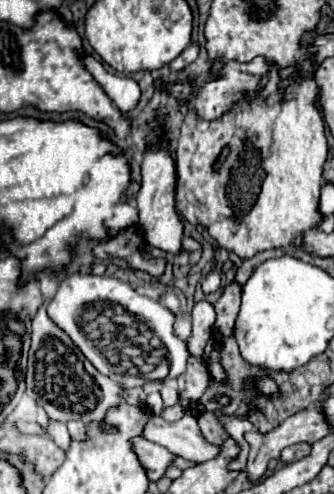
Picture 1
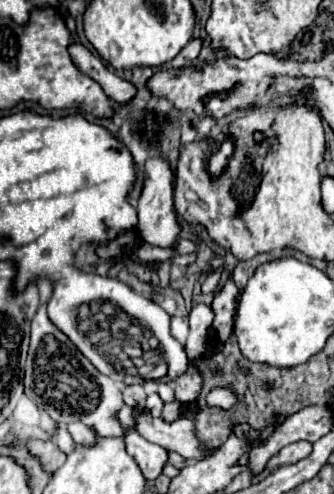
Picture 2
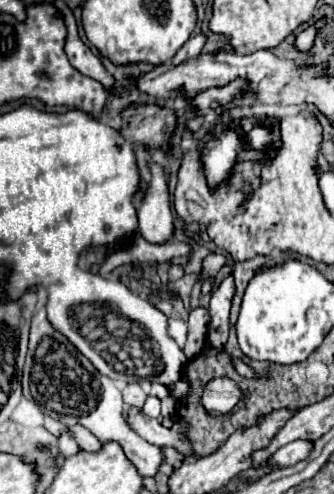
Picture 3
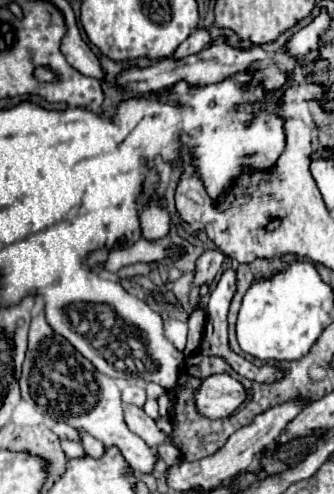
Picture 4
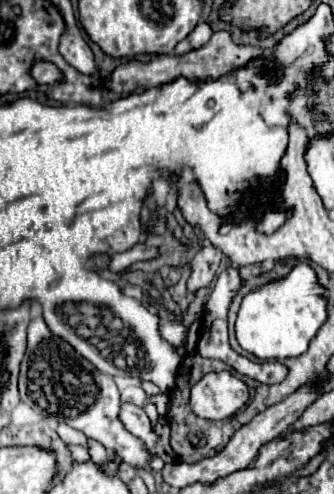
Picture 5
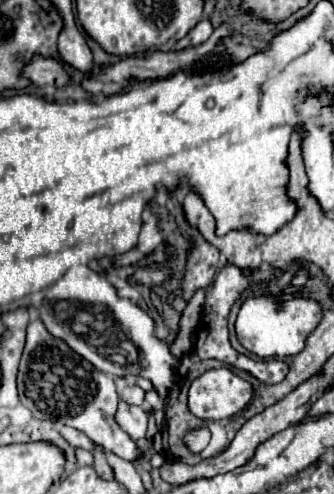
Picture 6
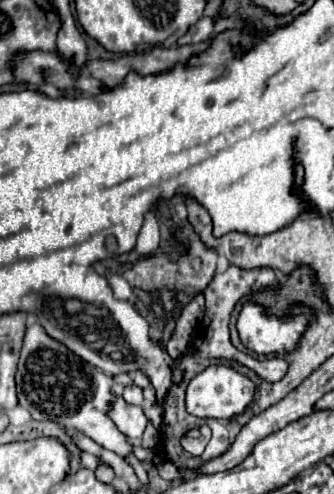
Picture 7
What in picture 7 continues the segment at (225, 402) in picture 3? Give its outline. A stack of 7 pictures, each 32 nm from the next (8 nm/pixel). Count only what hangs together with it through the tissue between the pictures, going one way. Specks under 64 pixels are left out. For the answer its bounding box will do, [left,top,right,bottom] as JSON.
[186,366,254,418]

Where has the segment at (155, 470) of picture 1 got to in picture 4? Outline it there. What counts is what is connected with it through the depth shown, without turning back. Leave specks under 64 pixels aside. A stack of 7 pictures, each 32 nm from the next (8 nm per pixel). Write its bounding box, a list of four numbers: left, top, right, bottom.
[20,312,160,474]

